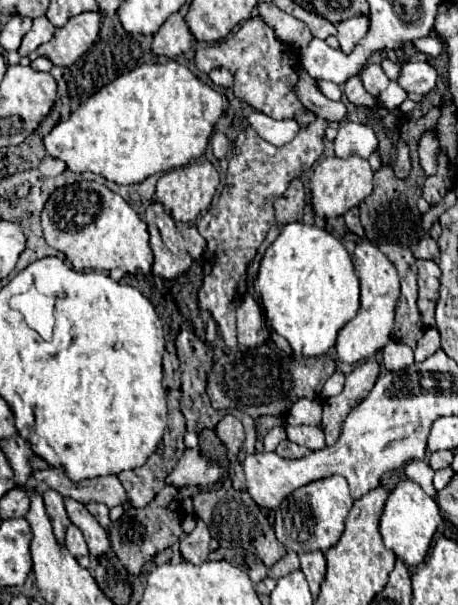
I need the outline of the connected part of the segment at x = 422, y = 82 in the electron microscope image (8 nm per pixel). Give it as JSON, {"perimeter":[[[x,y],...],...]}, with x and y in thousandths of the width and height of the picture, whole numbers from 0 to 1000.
{"perimeter":[[[893,101],[876,111],[871,137],[889,154],[932,157],[950,147],[954,137],[954,114],[932,101]]]}

